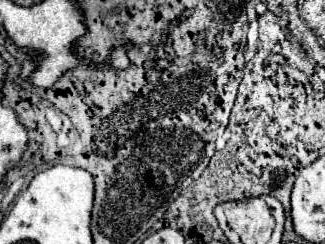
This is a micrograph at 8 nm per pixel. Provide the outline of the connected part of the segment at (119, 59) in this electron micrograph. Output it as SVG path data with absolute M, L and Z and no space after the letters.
M128 44L122 46L122 48L118 48L116 52L112 52L112 56L110 56L110 64L112 64L114 68L128 68L130 60L128 60L128 56L126 56L126 48L128 48Z

